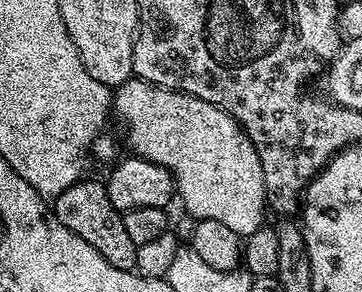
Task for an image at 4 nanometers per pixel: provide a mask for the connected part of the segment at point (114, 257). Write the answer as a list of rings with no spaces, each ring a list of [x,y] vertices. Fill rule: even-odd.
[[[88,177],[81,178],[79,183],[70,185],[70,189],[66,189],[54,200],[54,210],[58,221],[62,221],[62,225],[66,225],[70,233],[78,233],[78,237],[82,237],[86,245],[94,245],[94,249],[98,249],[98,253],[102,253],[102,257],[106,257],[106,261],[114,265],[114,269],[136,270],[137,247],[134,240],[126,234],[122,212],[110,205],[110,197],[103,182],[95,183]]]

